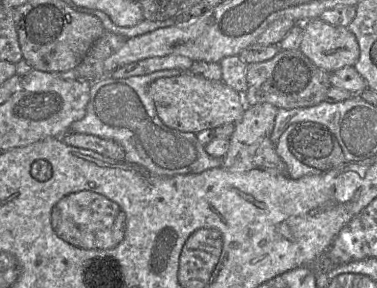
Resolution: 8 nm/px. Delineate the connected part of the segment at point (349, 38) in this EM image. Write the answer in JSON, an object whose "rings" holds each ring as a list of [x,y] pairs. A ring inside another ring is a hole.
{"rings":[[[321,18],[296,24],[303,24],[299,50],[320,69],[332,73],[358,61],[359,44],[347,27],[331,25]]]}

